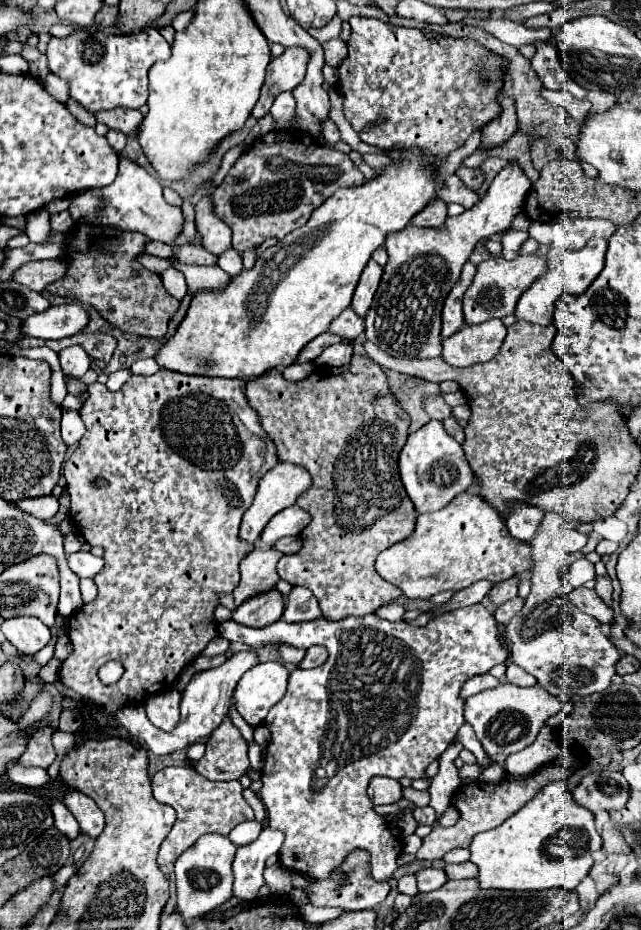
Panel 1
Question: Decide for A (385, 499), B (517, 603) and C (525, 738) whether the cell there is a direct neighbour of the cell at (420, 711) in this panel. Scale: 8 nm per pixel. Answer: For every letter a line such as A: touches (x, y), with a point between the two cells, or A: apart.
A: touches (346, 617)
B: touches (495, 619)
C: touches (463, 711)

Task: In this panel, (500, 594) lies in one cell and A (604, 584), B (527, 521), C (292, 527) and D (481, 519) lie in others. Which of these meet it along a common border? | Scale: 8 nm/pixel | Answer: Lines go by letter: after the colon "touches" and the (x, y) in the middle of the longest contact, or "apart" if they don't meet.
A: apart
B: apart
C: apart
D: touches (506, 579)

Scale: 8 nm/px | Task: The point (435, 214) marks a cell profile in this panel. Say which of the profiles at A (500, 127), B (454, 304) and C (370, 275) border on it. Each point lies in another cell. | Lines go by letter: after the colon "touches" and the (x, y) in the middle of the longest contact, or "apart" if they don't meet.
A: apart
B: apart
C: apart

